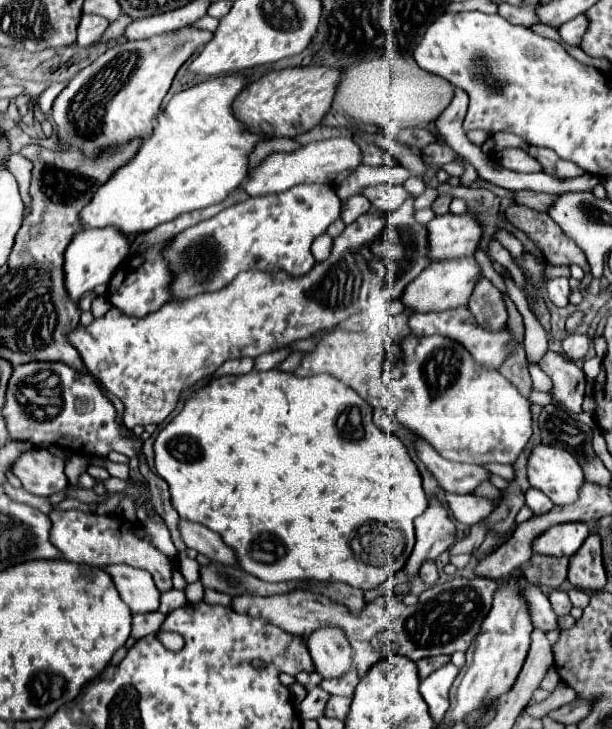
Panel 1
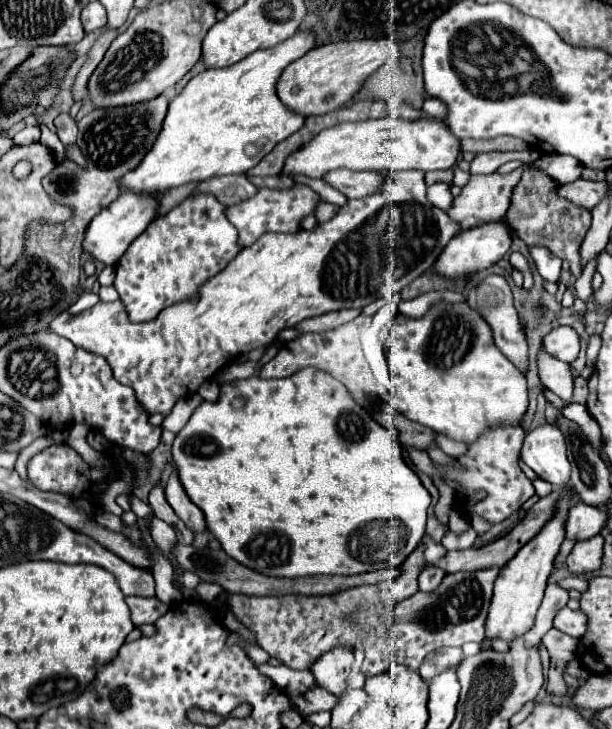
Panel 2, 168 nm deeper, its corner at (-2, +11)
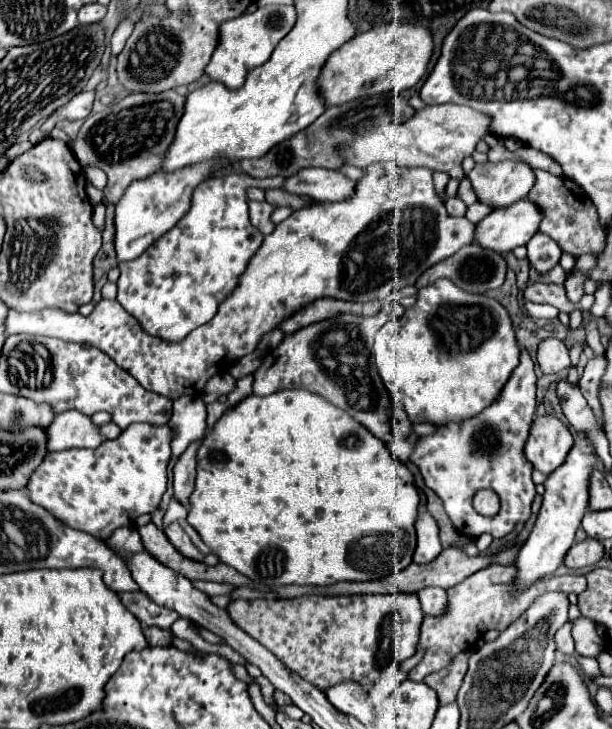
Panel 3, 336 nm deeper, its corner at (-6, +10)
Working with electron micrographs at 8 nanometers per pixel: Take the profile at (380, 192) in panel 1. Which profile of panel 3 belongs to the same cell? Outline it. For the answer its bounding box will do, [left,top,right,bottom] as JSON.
[284,167,356,201]

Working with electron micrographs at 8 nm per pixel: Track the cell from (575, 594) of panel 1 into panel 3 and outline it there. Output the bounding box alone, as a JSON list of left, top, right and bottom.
[408,565,586,681]

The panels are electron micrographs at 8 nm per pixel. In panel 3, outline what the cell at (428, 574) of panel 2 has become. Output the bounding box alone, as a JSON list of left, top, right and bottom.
[418,587,446,615]

